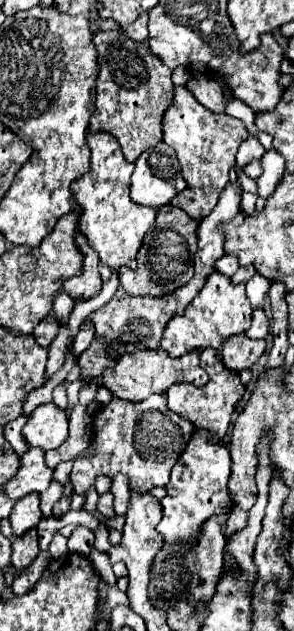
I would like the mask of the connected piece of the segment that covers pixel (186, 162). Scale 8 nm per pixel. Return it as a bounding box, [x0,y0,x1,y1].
[162,86,248,220]

